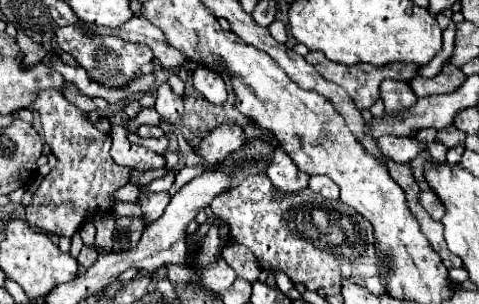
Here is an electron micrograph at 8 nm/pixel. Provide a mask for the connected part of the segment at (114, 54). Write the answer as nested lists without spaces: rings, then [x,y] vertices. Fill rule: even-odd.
[[[62,27],[58,29],[56,33],[56,43],[58,47],[72,55],[76,59],[76,63],[86,69],[88,73],[92,73],[92,81],[104,85],[104,87],[124,87],[128,81],[134,79],[136,71],[154,59],[152,55],[152,49],[148,45],[140,45],[140,43],[130,43],[130,41],[124,41],[120,37],[86,37],[80,29],[76,27]]]

